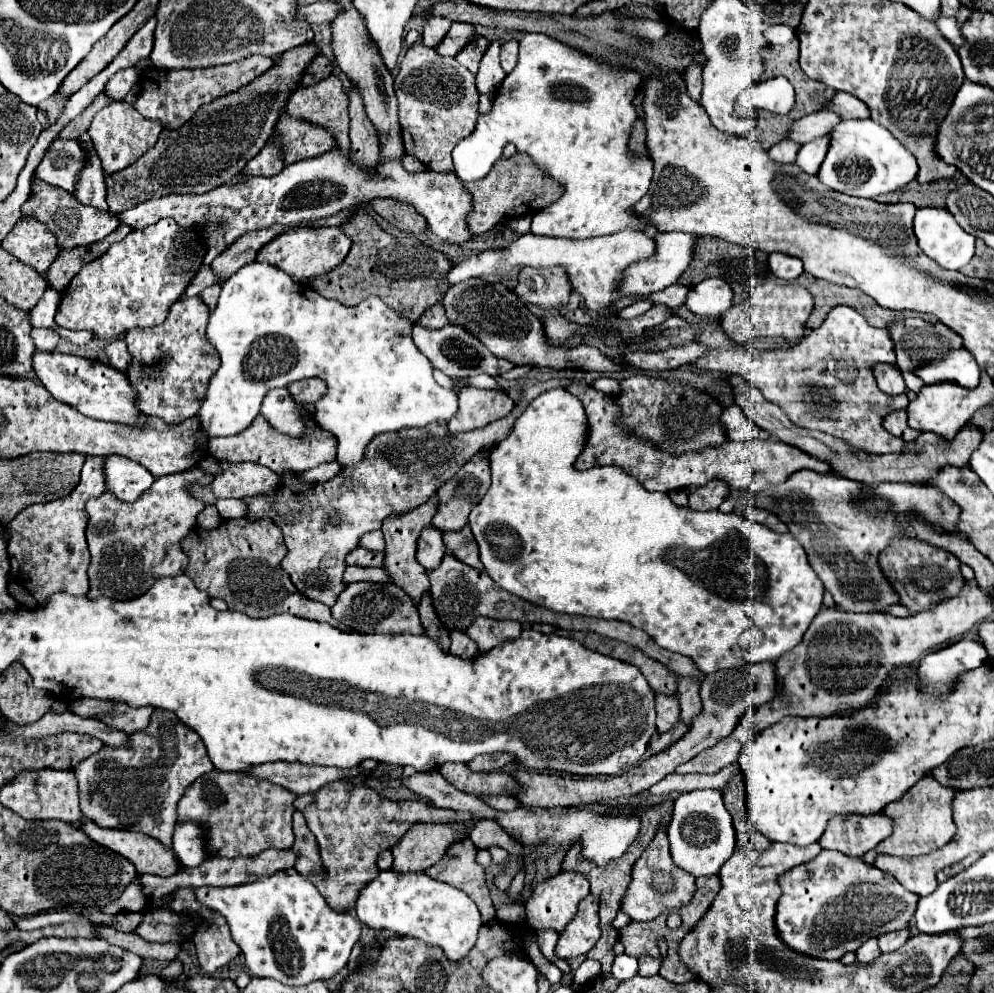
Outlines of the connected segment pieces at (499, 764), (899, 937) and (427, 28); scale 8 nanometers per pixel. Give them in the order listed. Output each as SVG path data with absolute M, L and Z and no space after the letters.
M497 752L497 754L481 754L475 756L469 766L471 770L481 770L481 772L489 772L489 770L501 770L505 764L513 762L515 756L507 754L507 752Z
M911 926L883 934L883 938L879 940L881 952L895 952L901 944L905 944L909 940L909 936L911 936Z
M429 16L429 18L425 18L423 34L421 34L423 44L435 48L443 40L443 36L447 34L449 26L451 26L451 22L447 18L443 18L443 16Z

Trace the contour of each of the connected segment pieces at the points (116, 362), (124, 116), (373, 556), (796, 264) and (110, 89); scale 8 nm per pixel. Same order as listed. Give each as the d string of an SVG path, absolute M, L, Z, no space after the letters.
M117 338L107 346L107 360L109 360L111 368L115 368L119 372L127 372L127 366L131 366L131 354L127 350L125 340Z
M113 102L111 106L105 106L91 122L91 138L107 174L115 174L137 162L151 146L155 146L161 130L163 124L159 120L147 120L139 116L137 110L127 102Z
M355 548L353 552L347 554L347 564L355 566L383 566L383 552L371 552L365 548Z
M769 254L769 268L777 278L799 278L803 263L789 254Z
M135 68L121 70L121 72L117 72L117 74L107 82L107 86L105 86L103 92L105 92L109 98L113 98L113 100L123 100L123 98L129 94L129 90L135 86L137 78L139 78L139 74L137 74Z

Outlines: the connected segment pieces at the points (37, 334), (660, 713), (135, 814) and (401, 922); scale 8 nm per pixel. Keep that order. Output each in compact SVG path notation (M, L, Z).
M33 328L31 336L35 340L35 346L41 350L53 350L55 344L59 342L59 334L53 328Z
M655 694L655 704L657 704L657 730L663 734L677 724L677 720L679 720L679 702L677 702L675 696Z
M157 708L153 710L149 726L143 732L135 732L127 746L103 746L73 772L79 784L79 808L83 818L103 828L137 830L171 846L173 826L177 824L177 804L183 792L201 774L211 770L213 764L201 738L173 712Z
M393 870L379 872L379 876L361 890L355 910L357 910L357 920L361 924L365 924L373 930L389 930L395 936L413 936L427 944L437 944L443 948L447 958L463 958L473 948L477 930L481 928L481 914L479 914L475 902L465 892L461 892L453 886L447 886L445 882L433 880L425 872L419 872L419 874L395 874Z

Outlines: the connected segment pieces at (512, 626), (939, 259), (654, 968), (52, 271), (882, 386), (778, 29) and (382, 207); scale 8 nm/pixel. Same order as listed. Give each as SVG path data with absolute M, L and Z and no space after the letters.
M477 618L469 628L467 636L471 636L479 652L493 650L493 646L499 646L503 640L515 640L521 634L521 624L513 620L491 620L491 618Z
M919 208L913 220L913 232L917 236L917 244L931 260L935 260L945 270L959 270L965 266L975 250L975 236L969 236L952 214L943 208Z
M651 956L639 958L639 974L641 976L657 976L659 968L661 968L661 960L655 960Z
M119 226L113 234L109 234L107 238L91 244L91 246L75 246L71 250L61 250L57 260L51 264L51 268L47 270L47 282L49 286L53 286L55 290L65 290L67 284L71 282L71 278L91 260L99 258L101 254L107 252L107 248L113 242L119 242L121 238L125 238L131 232L129 226Z
M889 364L875 366L875 378L877 378L879 390L883 390L889 396L899 396L905 392L905 382L901 372Z
M767 26L763 36L767 38L767 42L771 46L785 45L795 36L795 30L787 28L787 26Z
M375 198L369 204L379 216L405 232L423 232L427 228L425 218L405 202L399 202L395 198Z

